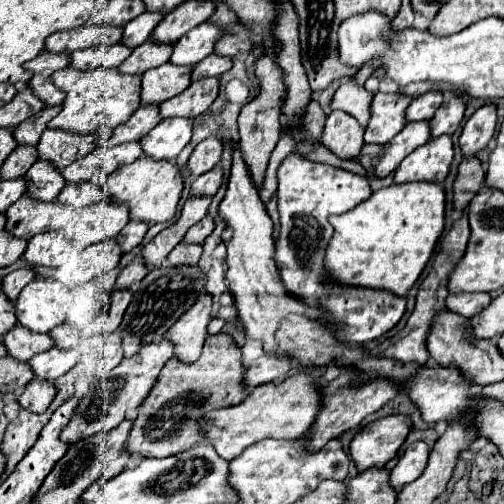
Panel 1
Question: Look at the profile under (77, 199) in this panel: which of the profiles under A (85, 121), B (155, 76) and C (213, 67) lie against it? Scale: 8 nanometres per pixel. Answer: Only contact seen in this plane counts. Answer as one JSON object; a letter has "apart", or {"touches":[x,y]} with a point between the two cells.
{"A":"apart","B":"apart","C":"apart"}

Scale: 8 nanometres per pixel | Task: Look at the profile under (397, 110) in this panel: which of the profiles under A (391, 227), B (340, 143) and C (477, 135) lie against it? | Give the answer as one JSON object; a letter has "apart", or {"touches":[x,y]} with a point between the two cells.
{"A":"apart","B":{"touches":[363,136]},"C":"apart"}

